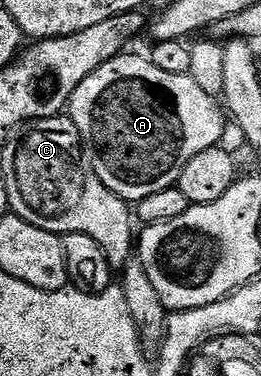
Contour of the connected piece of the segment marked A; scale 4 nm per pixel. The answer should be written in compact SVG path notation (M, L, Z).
M121 53L113 60L101 64L101 68L97 68L89 76L85 76L85 80L81 80L81 84L73 92L69 103L69 116L73 120L73 124L77 124L77 132L82 145L89 151L89 166L93 174L95 170L96 176L103 181L104 188L112 190L116 199L126 200L128 203L131 201L131 204L137 204L145 196L153 196L153 192L165 192L165 188L170 186L178 186L181 192L185 192L188 200L196 206L204 206L210 202L221 200L221 196L225 196L225 192L229 192L229 188L237 181L237 173L235 174L236 155L223 150L220 146L225 127L225 119L223 120L223 116L225 117L224 107L220 105L215 96L205 92L189 74L164 72L162 68L157 68L157 64L151 62L150 57L143 55L142 58L139 54L131 53Z

